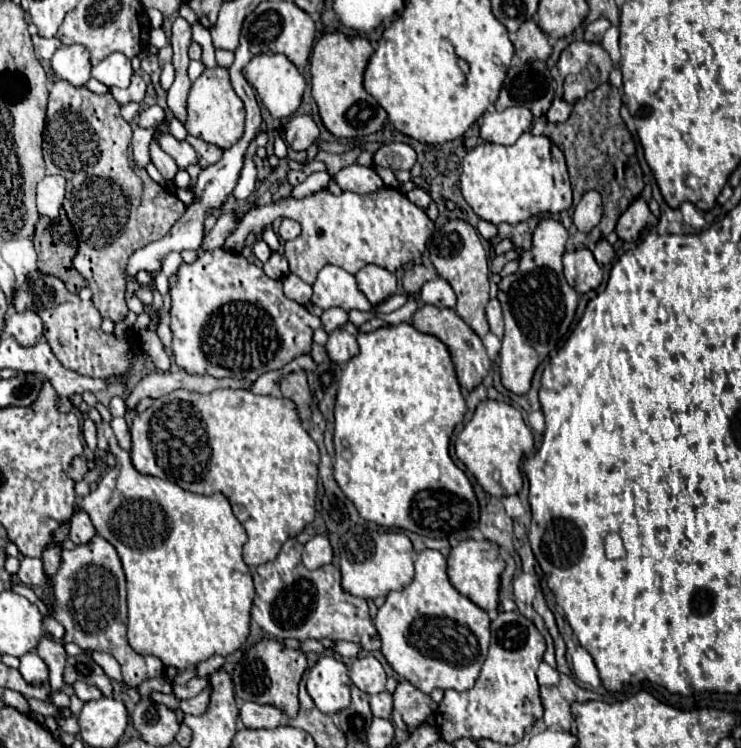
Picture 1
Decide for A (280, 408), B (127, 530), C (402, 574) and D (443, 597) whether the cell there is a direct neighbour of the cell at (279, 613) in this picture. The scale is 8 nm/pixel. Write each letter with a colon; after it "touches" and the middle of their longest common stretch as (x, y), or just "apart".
A: touches (276, 556)
B: touches (254, 596)
C: touches (345, 589)
D: touches (377, 634)

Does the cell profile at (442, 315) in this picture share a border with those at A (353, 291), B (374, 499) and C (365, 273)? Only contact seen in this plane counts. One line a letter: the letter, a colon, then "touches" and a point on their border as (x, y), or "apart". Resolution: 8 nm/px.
A: apart
B: touches (446, 349)
C: apart

